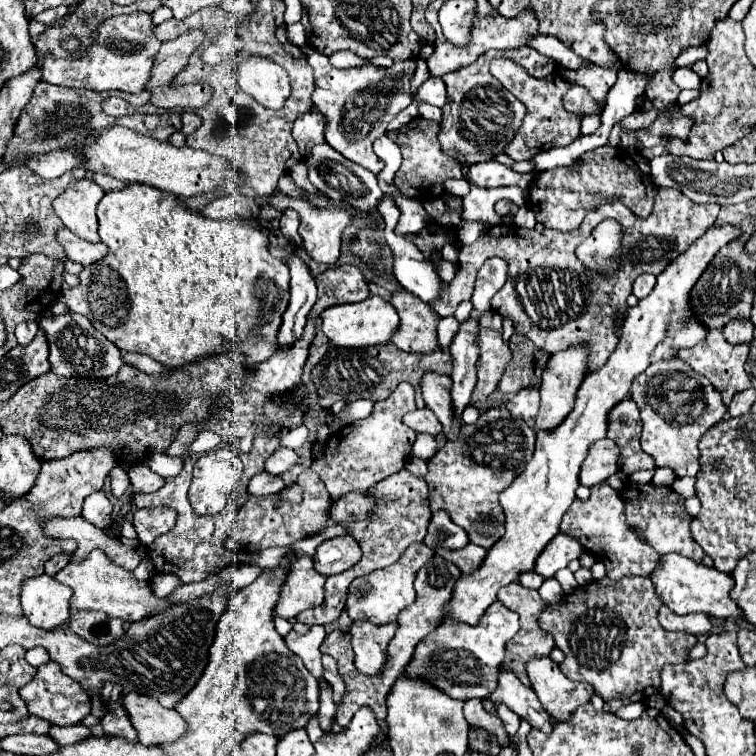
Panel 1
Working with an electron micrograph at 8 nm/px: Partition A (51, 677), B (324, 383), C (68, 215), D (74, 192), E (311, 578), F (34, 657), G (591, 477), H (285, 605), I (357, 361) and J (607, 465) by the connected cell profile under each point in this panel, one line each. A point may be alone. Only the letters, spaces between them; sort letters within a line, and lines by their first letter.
A
B I
C D
E H
F
G J

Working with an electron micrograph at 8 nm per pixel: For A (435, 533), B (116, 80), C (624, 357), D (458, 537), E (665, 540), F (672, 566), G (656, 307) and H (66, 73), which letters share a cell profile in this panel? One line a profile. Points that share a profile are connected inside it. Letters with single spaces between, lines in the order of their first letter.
A D
B H
C G
E
F

